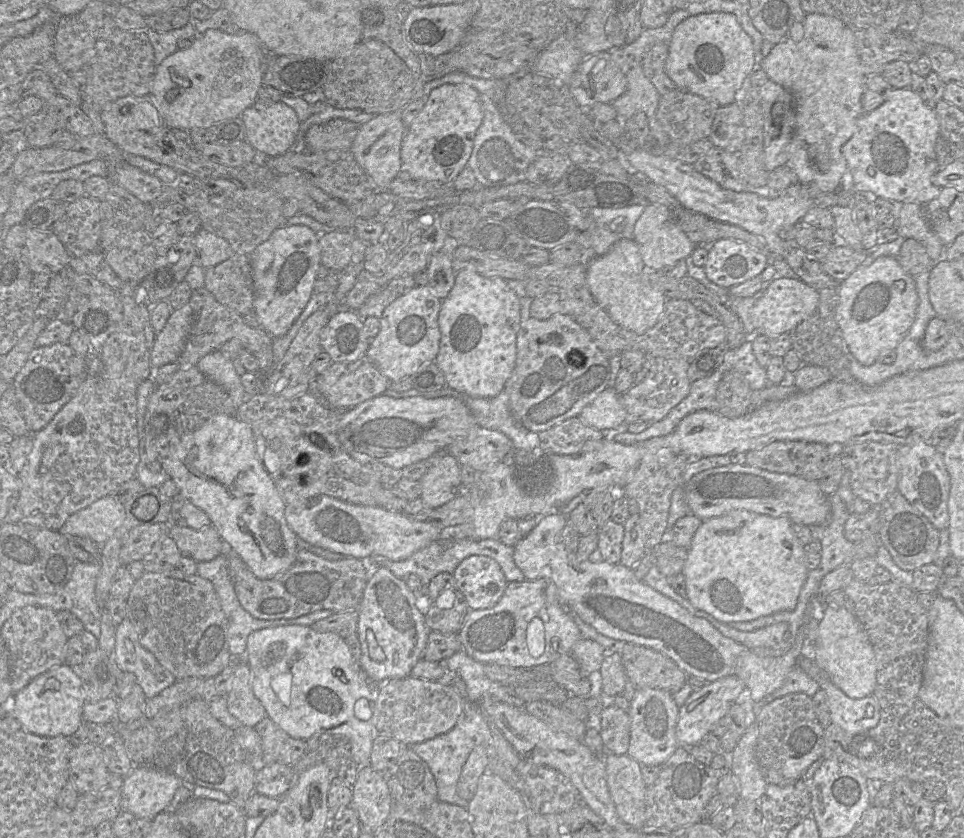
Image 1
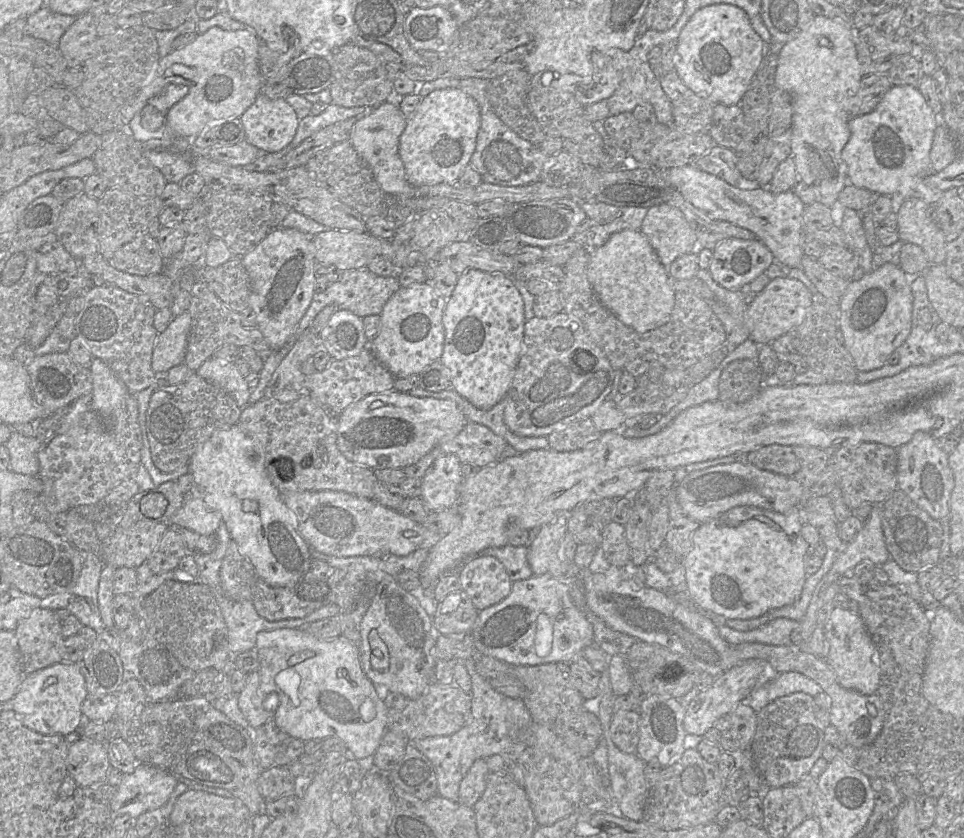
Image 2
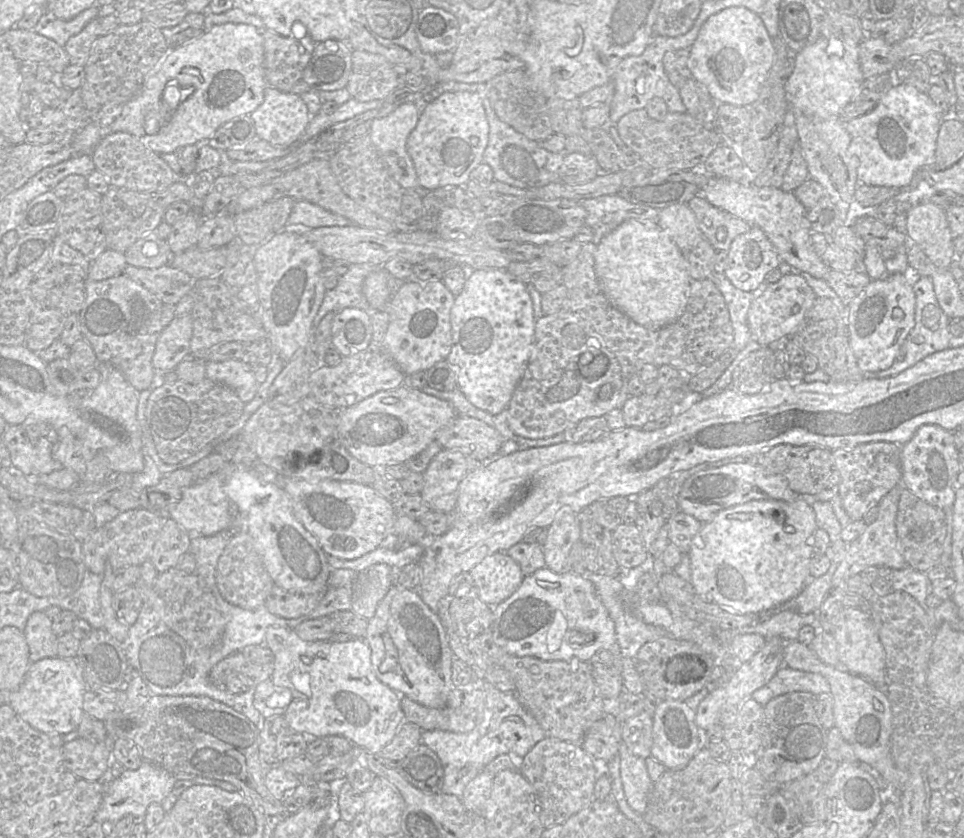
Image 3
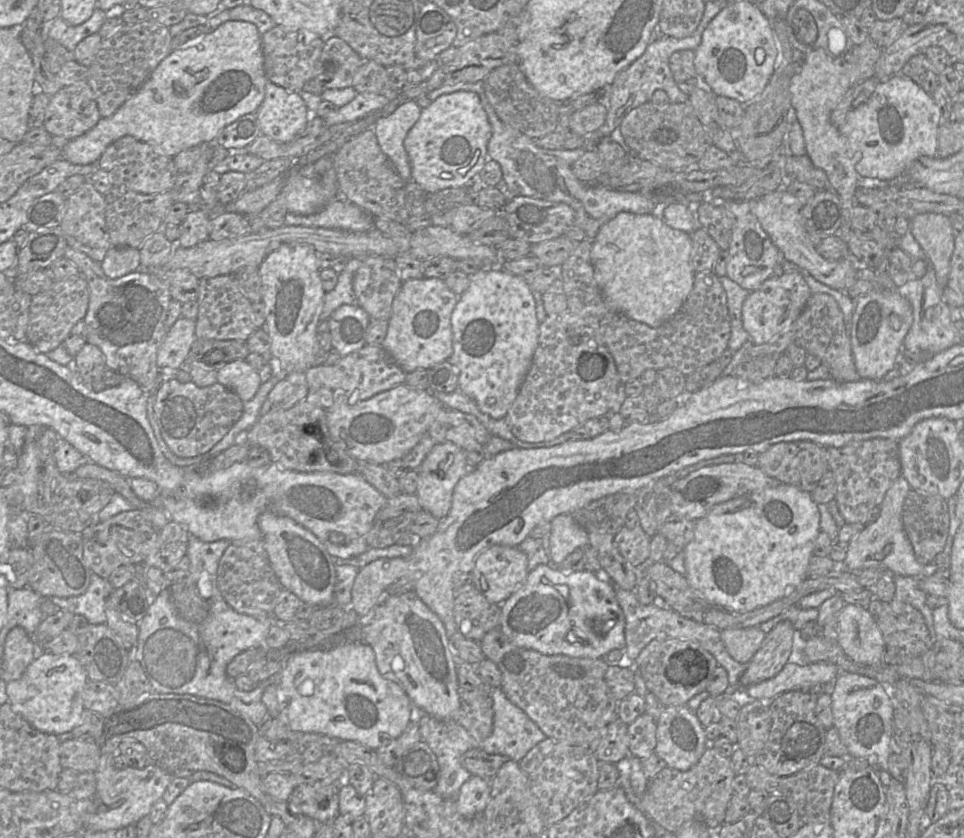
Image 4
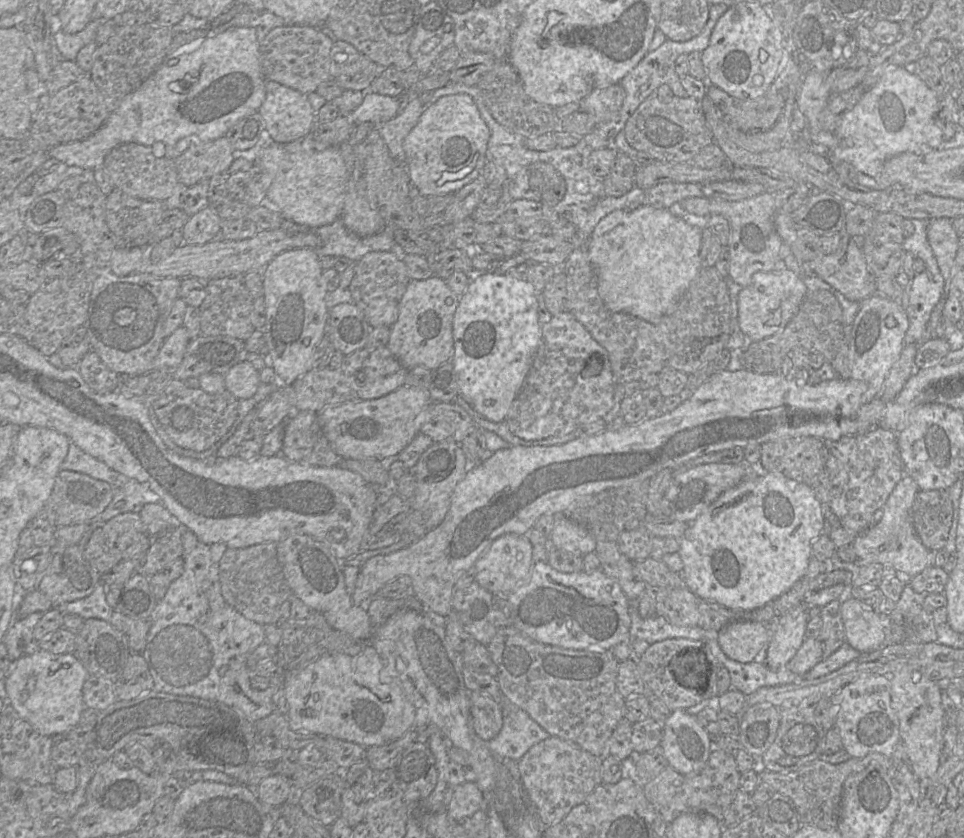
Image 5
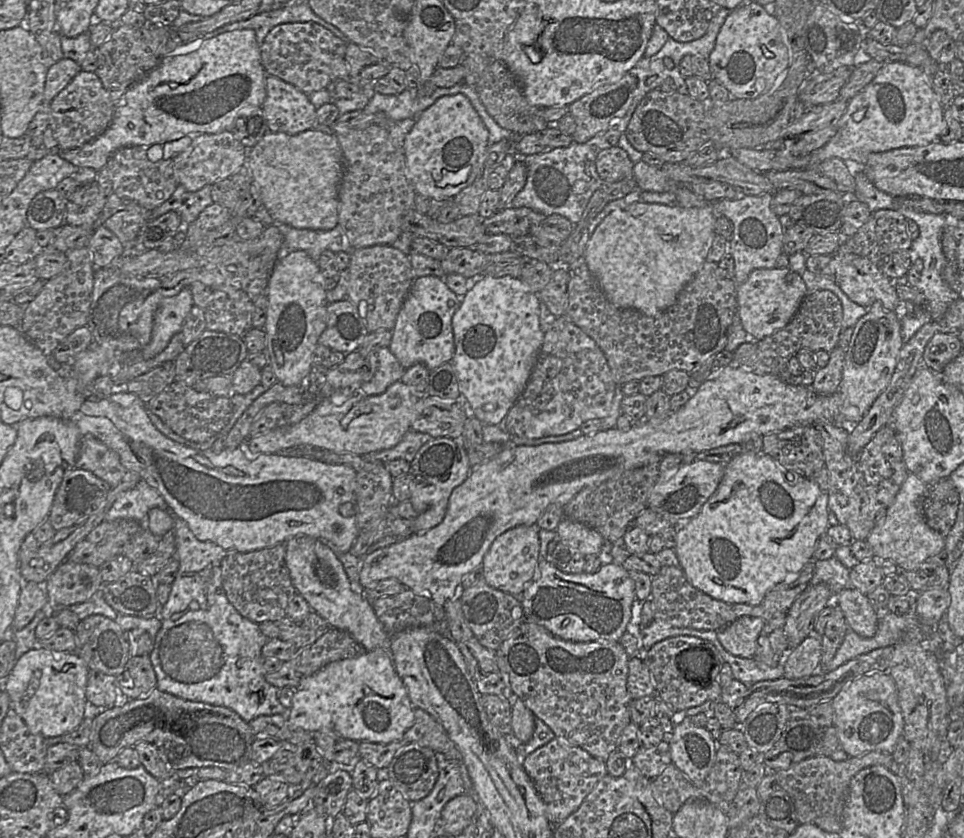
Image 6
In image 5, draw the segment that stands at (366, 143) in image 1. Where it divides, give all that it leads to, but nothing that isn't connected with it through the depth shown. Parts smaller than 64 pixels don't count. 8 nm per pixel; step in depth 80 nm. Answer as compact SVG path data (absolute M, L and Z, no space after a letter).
M419 99L411 100L393 119L379 128L379 133L386 143L391 156L401 163L406 163L403 142L409 132L416 126L422 113L430 105L423 105Z

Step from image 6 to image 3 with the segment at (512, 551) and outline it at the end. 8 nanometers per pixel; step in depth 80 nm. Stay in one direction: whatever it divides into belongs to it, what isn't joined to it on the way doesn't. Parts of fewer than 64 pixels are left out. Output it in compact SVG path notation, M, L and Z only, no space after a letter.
M506 552L486 556L469 575L479 599L490 607L509 598L524 578L519 564Z

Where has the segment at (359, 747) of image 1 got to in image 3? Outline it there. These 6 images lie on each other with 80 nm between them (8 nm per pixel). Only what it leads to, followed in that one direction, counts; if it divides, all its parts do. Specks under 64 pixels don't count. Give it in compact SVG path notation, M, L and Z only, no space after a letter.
M269 628L265 634L264 646L269 648L273 655L273 671L270 676L273 684L278 687L278 692L288 692L289 701L281 716L287 724L296 732L303 734L306 741L309 736L325 738L330 735L338 735L347 738L353 745L364 748L373 754L378 754L395 736L397 730L405 721L405 715L401 707L401 695L388 685L382 683L375 675L371 664L371 649L363 639L351 639L346 642L307 642L298 637L293 629Z

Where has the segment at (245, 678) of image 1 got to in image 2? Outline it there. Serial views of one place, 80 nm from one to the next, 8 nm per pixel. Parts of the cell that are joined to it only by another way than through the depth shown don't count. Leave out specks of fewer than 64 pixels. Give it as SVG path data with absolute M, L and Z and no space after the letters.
M247 673L244 688L238 693L238 706L252 727L264 724L268 719L273 720L273 713L279 705L277 693L263 694L260 700L257 690L259 688L259 673Z

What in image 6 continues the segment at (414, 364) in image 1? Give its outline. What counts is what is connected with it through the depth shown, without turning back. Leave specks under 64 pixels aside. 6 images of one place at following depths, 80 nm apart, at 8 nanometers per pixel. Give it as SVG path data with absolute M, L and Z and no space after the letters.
M428 275L414 279L397 316L389 345L390 351L405 369L422 363L433 370L452 362L455 355L452 318L460 305L458 295L447 286L443 277Z

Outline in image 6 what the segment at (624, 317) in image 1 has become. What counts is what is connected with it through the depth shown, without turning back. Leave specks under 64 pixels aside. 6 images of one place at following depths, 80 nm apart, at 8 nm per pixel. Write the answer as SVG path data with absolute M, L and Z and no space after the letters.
M642 201L632 203L608 214L590 235L584 252L586 264L612 304L656 317L676 303L679 294L706 261L719 216L712 204L684 208Z

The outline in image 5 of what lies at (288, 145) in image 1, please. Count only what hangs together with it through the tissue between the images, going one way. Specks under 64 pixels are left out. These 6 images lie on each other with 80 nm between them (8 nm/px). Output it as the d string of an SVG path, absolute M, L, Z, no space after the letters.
M266 80L266 96L258 112L270 137L279 143L289 143L309 134L315 120L307 94Z

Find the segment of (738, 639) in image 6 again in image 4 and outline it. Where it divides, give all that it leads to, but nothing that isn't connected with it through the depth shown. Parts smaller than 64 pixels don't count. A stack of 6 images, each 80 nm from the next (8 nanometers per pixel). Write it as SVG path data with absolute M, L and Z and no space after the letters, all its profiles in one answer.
M758 626L721 630L722 642L730 656L744 664L759 650L766 635Z

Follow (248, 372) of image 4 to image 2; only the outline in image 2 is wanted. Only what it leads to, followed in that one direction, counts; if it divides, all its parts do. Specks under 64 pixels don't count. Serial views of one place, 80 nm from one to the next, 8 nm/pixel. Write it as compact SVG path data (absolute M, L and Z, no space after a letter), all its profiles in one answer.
M214 356L206 359L197 369L197 374L205 380L219 386L228 393L238 407L247 406L251 391L234 362L221 360Z

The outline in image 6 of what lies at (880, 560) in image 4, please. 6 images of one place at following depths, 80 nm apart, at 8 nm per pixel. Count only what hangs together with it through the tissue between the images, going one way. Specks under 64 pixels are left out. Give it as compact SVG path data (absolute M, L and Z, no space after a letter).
M909 473L894 501L886 509L884 521L877 522L866 538L874 553L874 559L889 560L900 571L911 571L944 549L946 537L930 528L923 514L922 502L925 490L926 484L915 474Z

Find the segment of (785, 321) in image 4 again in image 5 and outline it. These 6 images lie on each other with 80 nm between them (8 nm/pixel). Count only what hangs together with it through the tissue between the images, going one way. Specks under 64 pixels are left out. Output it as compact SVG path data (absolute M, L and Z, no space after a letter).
M789 269L754 273L750 285L743 287L738 295L738 321L741 331L752 342L782 331L796 315L808 292L802 279Z

